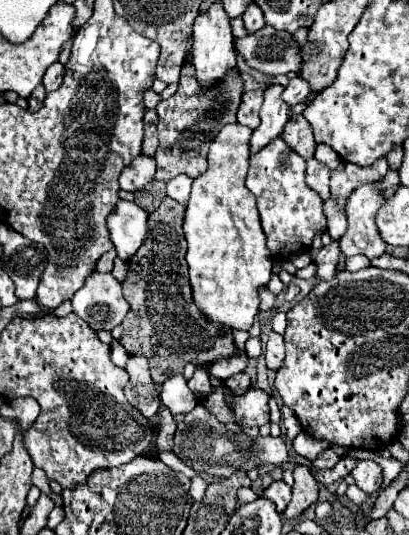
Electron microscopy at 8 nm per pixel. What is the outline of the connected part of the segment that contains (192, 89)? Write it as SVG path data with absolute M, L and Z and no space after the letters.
M191 64L183 66L179 90L169 100L163 100L157 106L159 148L155 152L155 162L157 162L155 178L171 180L179 174L187 174L191 178L201 176L207 170L209 144L225 124L235 122L235 112L241 104L241 94L243 94L243 84L239 78L239 70L231 72L221 84L211 88L209 92L203 92L199 82L195 80L193 66Z

